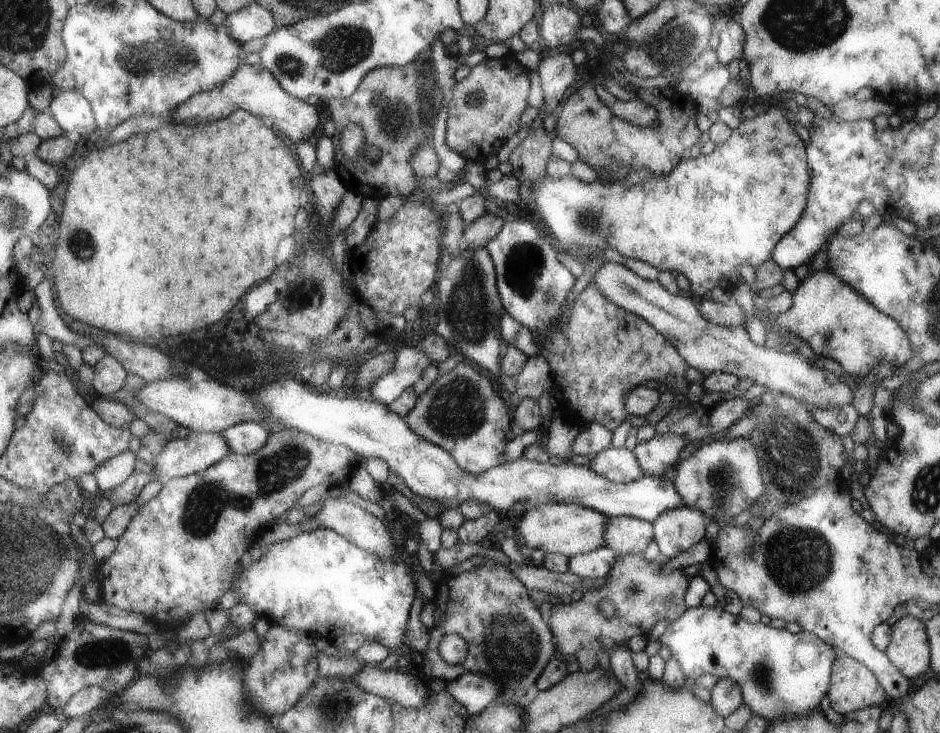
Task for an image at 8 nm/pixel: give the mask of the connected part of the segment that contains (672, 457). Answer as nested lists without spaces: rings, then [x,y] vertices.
[[[655,433],[649,440],[636,443],[631,452],[637,459],[641,476],[661,478],[667,468],[676,464],[679,452],[685,445],[687,445],[687,440],[681,436]]]

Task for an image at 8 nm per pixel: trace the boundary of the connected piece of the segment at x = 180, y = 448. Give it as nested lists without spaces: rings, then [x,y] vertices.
[[[191,431],[186,437],[168,441],[155,462],[155,472],[161,481],[194,475],[206,471],[230,453],[223,434]]]

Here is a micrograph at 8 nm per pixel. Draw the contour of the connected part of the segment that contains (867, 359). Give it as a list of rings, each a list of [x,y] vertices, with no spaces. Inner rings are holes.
[[[823,268],[817,272],[808,272],[792,292],[791,305],[785,312],[777,315],[775,322],[791,334],[800,337],[812,350],[814,357],[835,360],[846,377],[859,376],[864,378],[879,364],[879,360],[887,360],[901,366],[911,358],[911,344],[896,320],[876,309],[870,302],[859,296],[854,289],[843,284],[831,270]]]

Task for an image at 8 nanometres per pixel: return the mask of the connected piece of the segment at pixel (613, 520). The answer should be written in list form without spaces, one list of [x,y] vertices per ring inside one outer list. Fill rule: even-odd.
[[[626,516],[607,517],[603,542],[617,555],[643,552],[653,535],[652,522]]]

